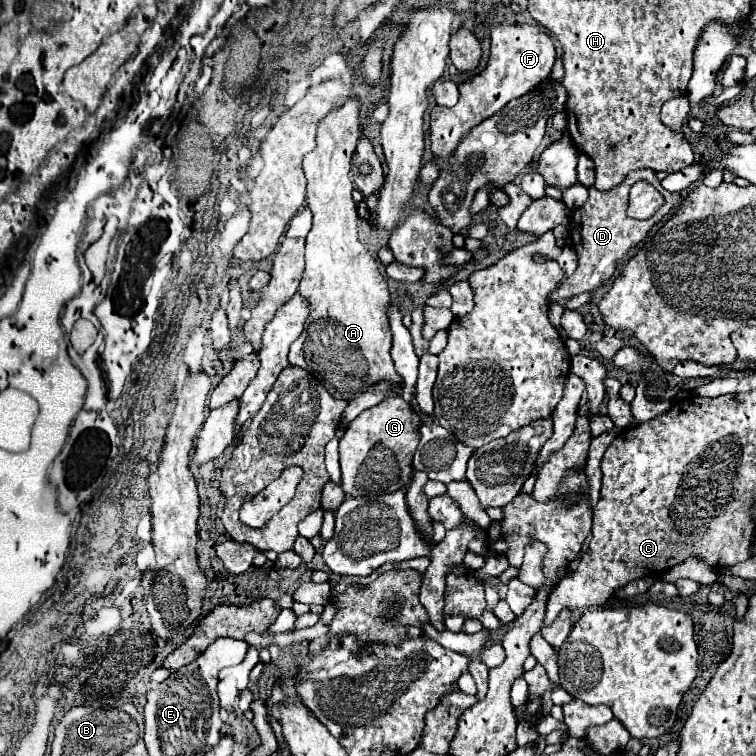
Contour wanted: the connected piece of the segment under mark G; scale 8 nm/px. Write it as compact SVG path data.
M401 396L385 398L381 404L361 412L339 442L343 492L349 496L375 496L409 486L413 478L411 458L419 442L419 414L413 414Z

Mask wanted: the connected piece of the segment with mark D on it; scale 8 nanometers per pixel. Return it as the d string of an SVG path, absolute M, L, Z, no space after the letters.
M645 168L645 170L637 170L637 172L631 172L629 178L625 178L625 184L619 184L617 188L609 190L609 192L601 192L597 188L589 188L589 198L583 206L575 208L573 214L571 214L571 222L569 222L569 234L571 234L571 240L573 240L573 248L577 252L577 258L579 258L579 266L575 270L573 276L567 276L563 280L563 284L553 292L549 294L549 302L565 302L573 296L581 294L581 292L593 292L595 288L601 286L601 282L607 282L615 268L617 268L617 262L627 256L631 252L633 246L637 246L641 240L647 238L649 230L661 222L665 216L671 214L671 210L681 204L681 192L669 192L669 190L663 190L661 194L665 196L665 206L649 220L641 222L641 220L633 220L633 218L627 218L627 204L629 204L629 188L637 182L637 180L649 180L651 184L657 184L661 182L657 178L657 172Z

